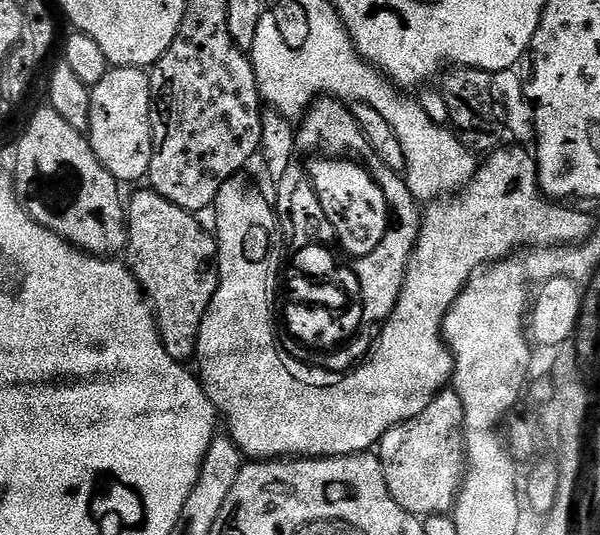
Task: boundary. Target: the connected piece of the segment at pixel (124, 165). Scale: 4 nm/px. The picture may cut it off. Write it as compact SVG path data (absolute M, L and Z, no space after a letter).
M116 66L91 92L89 141L97 160L120 184L147 178L151 163L151 80L146 69Z

